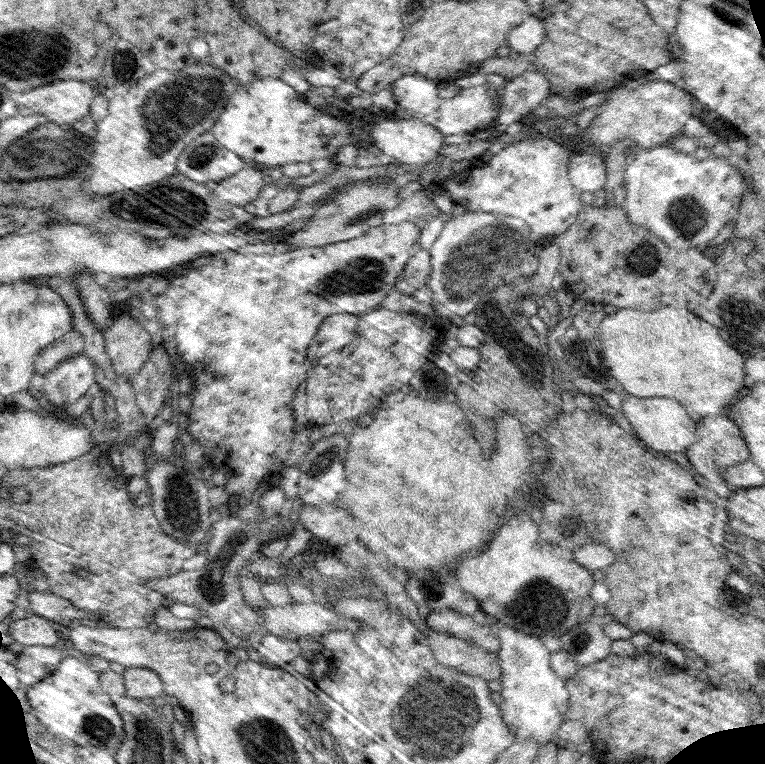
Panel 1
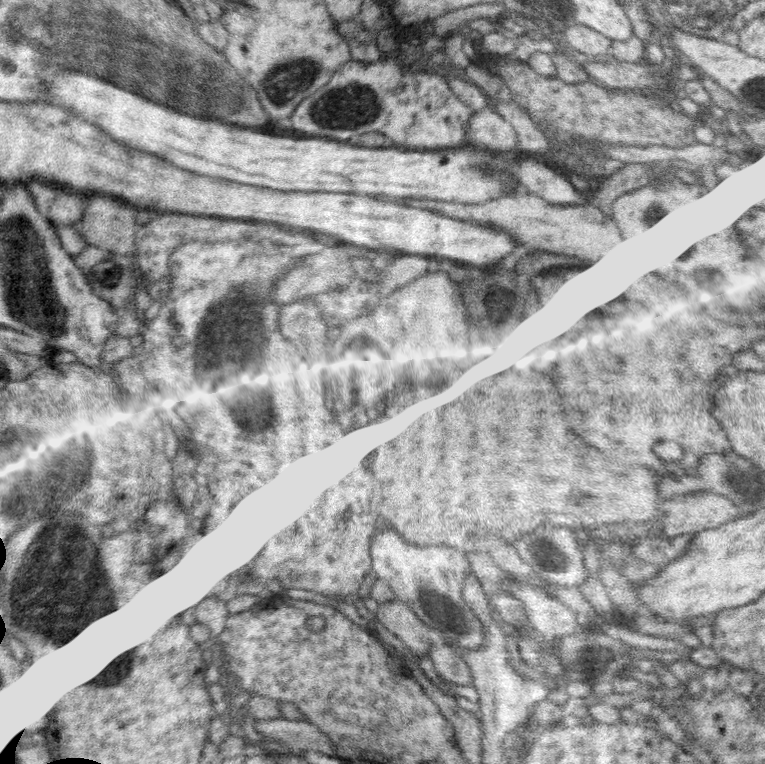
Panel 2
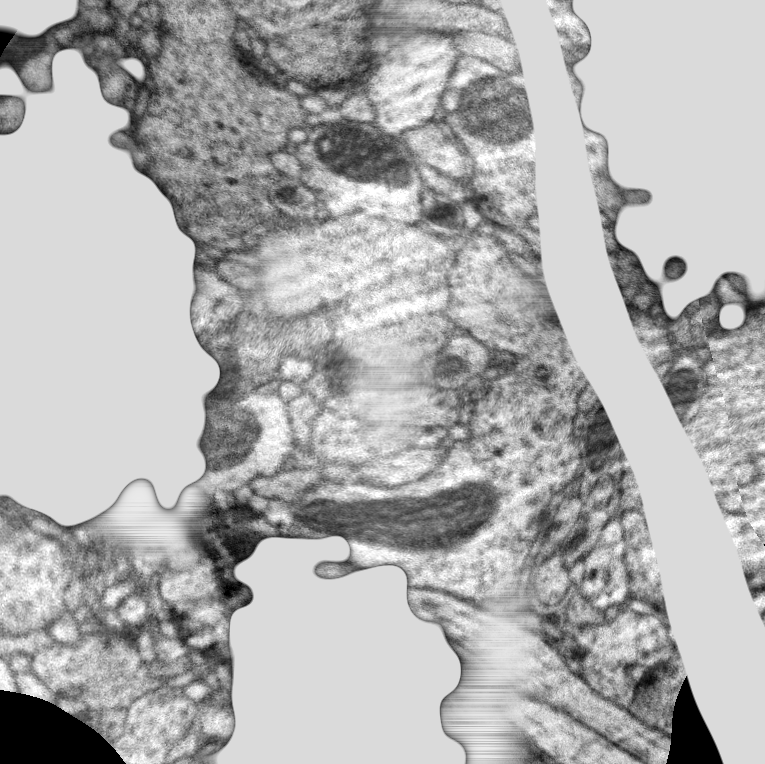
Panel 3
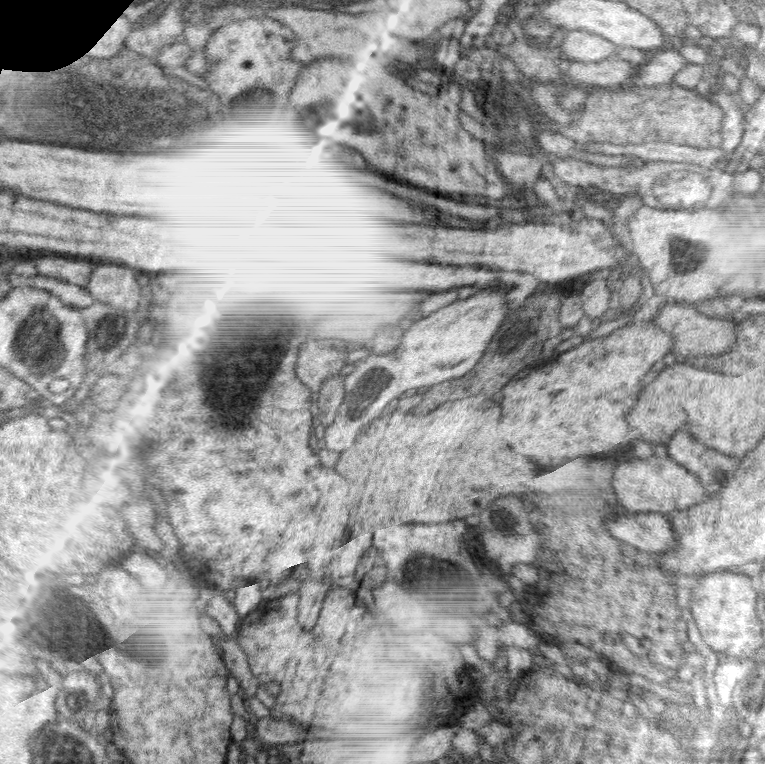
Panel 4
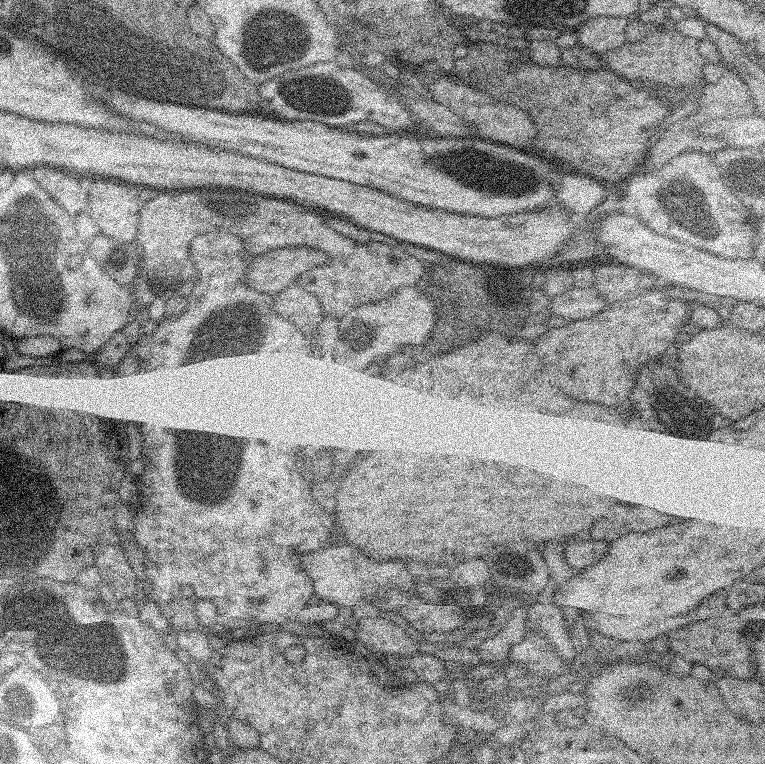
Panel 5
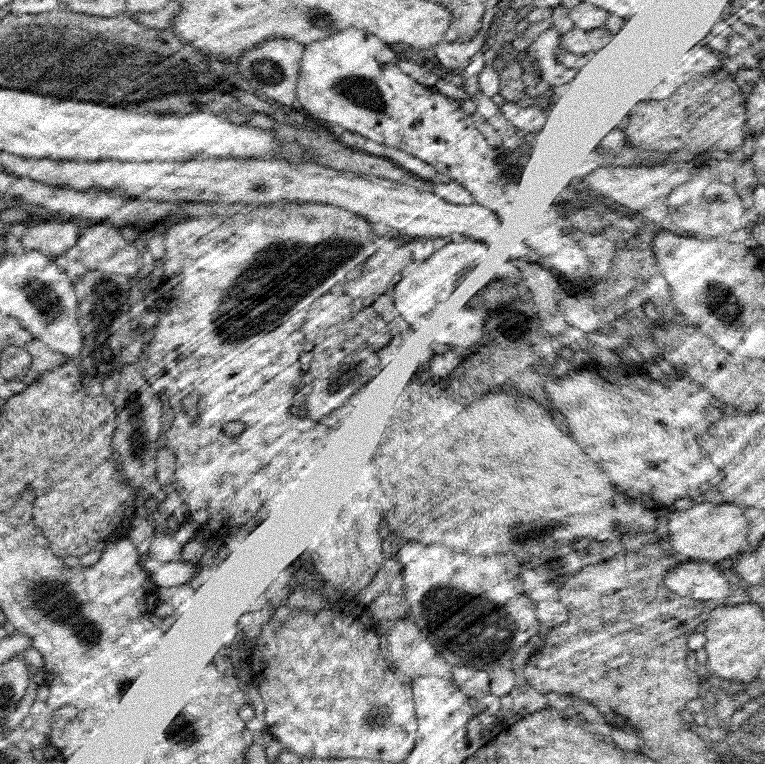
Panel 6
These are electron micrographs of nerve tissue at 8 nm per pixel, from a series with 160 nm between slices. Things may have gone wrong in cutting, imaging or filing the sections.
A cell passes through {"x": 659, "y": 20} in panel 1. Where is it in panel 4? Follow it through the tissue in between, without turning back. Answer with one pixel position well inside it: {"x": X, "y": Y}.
{"x": 732, "y": 127}

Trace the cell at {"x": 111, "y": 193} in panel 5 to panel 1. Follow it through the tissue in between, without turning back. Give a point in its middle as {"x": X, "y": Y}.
{"x": 129, "y": 346}

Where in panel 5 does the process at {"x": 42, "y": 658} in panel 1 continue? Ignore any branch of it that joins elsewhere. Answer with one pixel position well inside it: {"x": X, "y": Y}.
{"x": 37, "y": 483}

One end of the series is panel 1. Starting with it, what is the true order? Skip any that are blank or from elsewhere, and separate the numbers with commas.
1, 3, 6, 4, 2, 5

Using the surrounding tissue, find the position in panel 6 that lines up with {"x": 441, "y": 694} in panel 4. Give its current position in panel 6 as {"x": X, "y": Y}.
{"x": 434, "y": 738}

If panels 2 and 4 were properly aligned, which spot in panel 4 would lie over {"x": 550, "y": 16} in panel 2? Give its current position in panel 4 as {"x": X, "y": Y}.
{"x": 541, "y": 33}

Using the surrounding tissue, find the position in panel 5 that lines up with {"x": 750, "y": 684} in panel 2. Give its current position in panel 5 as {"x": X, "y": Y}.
{"x": 717, "y": 690}

